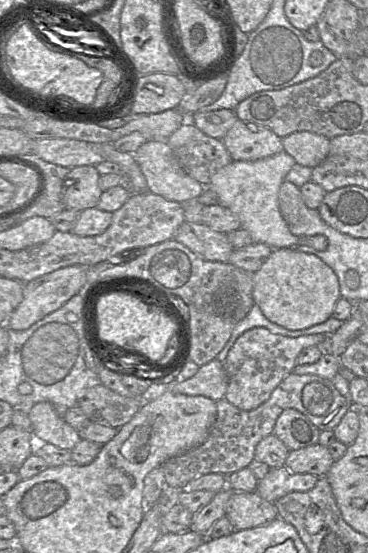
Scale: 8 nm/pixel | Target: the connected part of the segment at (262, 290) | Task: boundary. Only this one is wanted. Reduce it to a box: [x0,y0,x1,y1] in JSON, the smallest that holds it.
[253,248,340,330]

